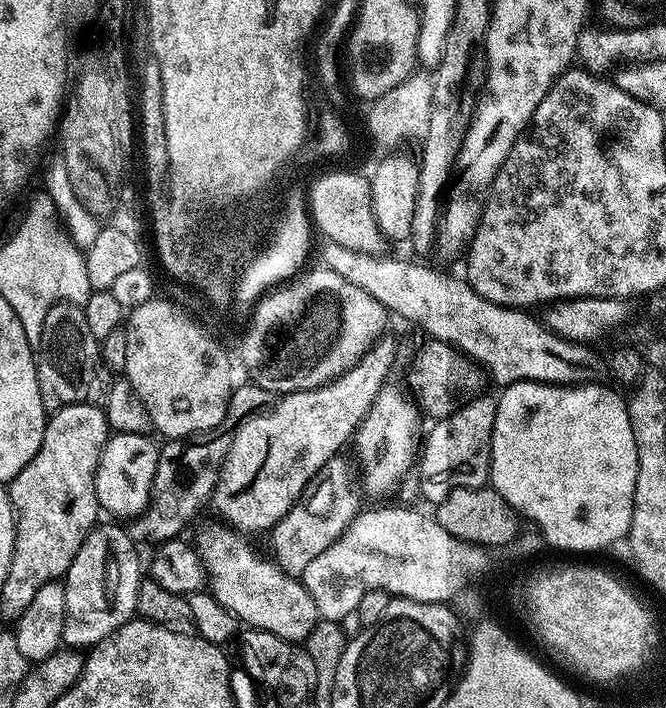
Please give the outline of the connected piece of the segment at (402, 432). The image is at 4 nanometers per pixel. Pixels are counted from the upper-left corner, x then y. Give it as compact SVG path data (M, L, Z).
M386 386L378 394L378 398L374 402L374 406L368 412L368 416L359 428L356 430L355 441L359 442L362 446L362 460L364 462L364 468L362 464L362 482L367 488L367 491L372 491L376 496L384 496L387 492L395 490L399 484L400 479L407 474L408 470L413 469L414 460L412 464L412 458L417 457L418 444L416 448L416 439L420 436L420 419L422 419L421 413L418 411L415 403L411 399L404 400L404 396L400 392L395 392L392 386Z

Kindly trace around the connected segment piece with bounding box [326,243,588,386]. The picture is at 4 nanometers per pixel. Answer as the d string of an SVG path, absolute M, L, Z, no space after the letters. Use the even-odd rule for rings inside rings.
M329 243L326 267L340 274L358 290L366 290L370 298L382 302L389 313L401 316L412 324L424 328L425 337L451 344L458 352L464 353L470 360L476 361L481 369L499 386L517 384L523 380L533 380L539 384L567 384L569 386L583 381L588 372L584 364L584 352L579 343L564 340L548 331L537 319L528 316L525 311L504 308L501 304L482 298L468 285L467 279L455 280L436 268L426 268L422 264L411 264L408 260L383 260L380 256L371 256L371 251L350 250L346 246Z

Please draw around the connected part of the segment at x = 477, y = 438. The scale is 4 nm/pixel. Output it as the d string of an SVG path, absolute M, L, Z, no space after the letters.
M487 394L477 395L471 402L469 402L466 406L462 406L461 408L457 408L449 414L449 416L437 419L435 421L436 426L433 428L432 433L428 436L428 442L424 448L422 448L422 457L424 454L424 458L420 464L418 464L418 470L420 466L420 492L425 496L426 499L429 500L432 506L437 504L441 504L444 499L451 494L454 490L458 490L459 488L482 488L485 487L489 483L490 473L488 471L488 467L490 466L490 462L492 461L492 435L494 434L494 418L496 417L496 400L493 397L486 396Z

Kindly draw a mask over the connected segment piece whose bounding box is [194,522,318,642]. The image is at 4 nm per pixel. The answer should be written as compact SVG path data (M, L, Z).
M227 522L220 524L204 524L196 532L194 547L200 555L200 564L204 567L207 591L212 593L218 603L230 614L236 616L241 625L258 630L266 630L270 634L278 634L278 638L293 642L304 642L318 623L314 598L303 586L297 577L291 576L279 567L276 561L262 553L256 552L249 537L240 529Z

